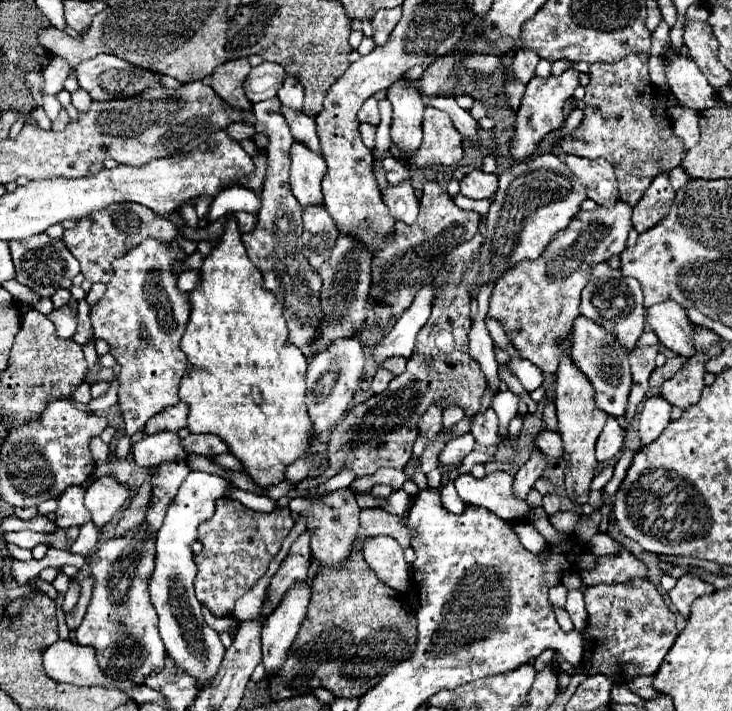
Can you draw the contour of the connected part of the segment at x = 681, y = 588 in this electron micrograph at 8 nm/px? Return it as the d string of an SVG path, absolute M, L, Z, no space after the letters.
M684 574L684 576L676 582L676 586L668 592L668 596L670 596L674 608L676 608L684 618L688 618L688 616L690 616L690 606L692 606L692 602L694 602L698 596L708 594L708 592L714 592L714 586L706 584L704 580L696 578L694 574Z

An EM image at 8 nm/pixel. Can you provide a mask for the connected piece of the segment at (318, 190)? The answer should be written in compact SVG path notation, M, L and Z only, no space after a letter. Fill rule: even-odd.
M294 142L290 148L290 188L302 206L322 204L322 174L326 172L326 162L320 154Z

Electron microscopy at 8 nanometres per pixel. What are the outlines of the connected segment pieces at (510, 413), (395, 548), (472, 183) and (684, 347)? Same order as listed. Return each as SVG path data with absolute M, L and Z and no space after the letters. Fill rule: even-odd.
M500 392L492 400L492 408L498 414L498 420L500 420L498 426L502 426L502 438L504 440L508 438L510 420L518 414L518 402L520 402L520 396L514 392Z
M388 536L370 538L364 544L364 556L376 576L398 592L408 592L412 586L412 566L404 560L402 546Z
M482 170L470 172L464 180L460 180L460 194L472 200L494 200L498 190L498 176L484 174Z
M666 300L650 306L646 320L666 348L684 358L694 354L694 344L690 342L692 324L686 318L686 310L678 302Z

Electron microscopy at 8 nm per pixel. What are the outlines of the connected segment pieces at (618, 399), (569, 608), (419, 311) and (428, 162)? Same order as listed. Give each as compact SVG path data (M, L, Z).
M584 316L574 318L570 360L578 366L578 370L582 370L582 374L586 374L586 378L594 386L594 392L596 392L594 400L598 408L608 408L610 404L614 406L626 404L630 394L630 384L632 384L630 364L628 364L626 350L622 350L622 344L614 338L614 334L610 334L608 330L602 330L602 326L598 326L596 322L590 322Z
M572 590L568 592L568 602L566 602L566 612L570 614L572 622L574 622L574 630L582 632L586 622L588 622L588 612L584 606L584 596L582 590Z
M434 284L424 286L416 294L412 306L398 318L392 330L374 346L374 358L378 364L382 364L386 358L392 358L392 356L404 356L404 358L412 356L416 334L430 318L434 290L436 290Z
M428 106L424 110L422 130L424 138L420 148L408 156L412 166L420 170L432 166L456 166L464 158L462 136L446 112Z

